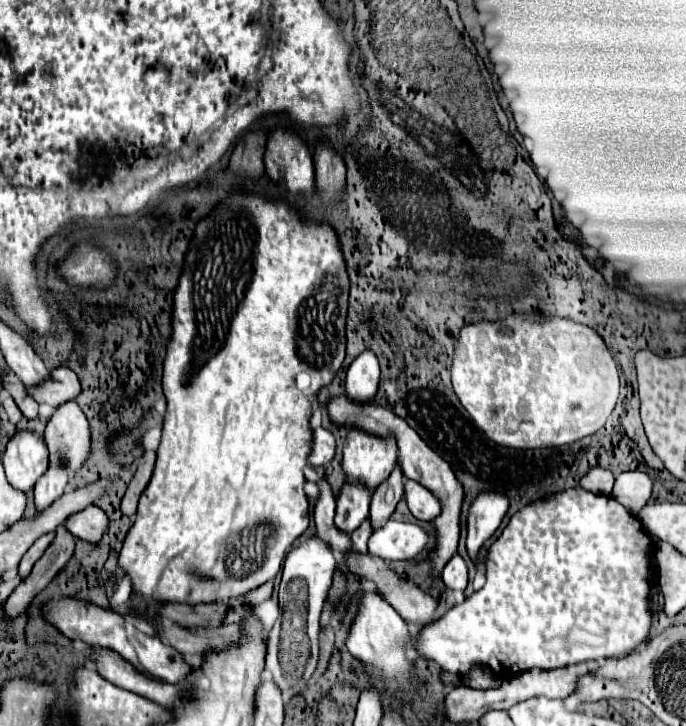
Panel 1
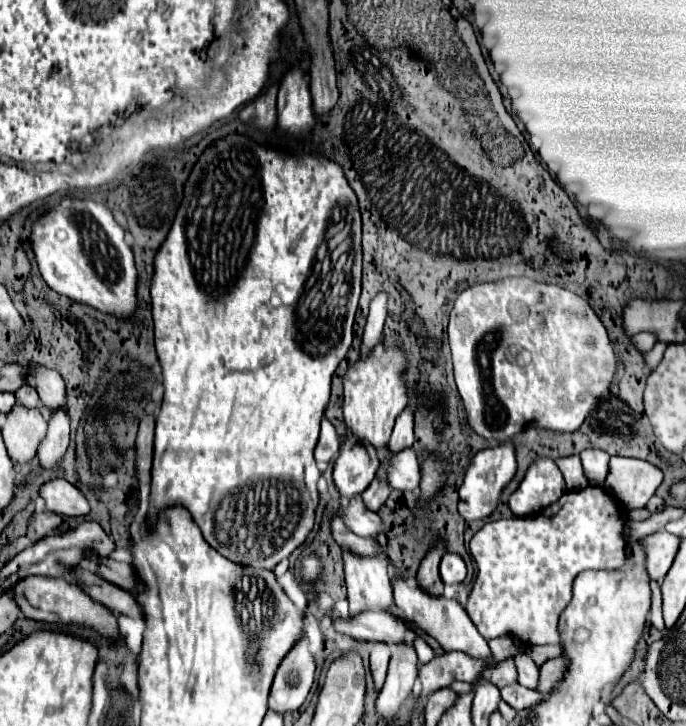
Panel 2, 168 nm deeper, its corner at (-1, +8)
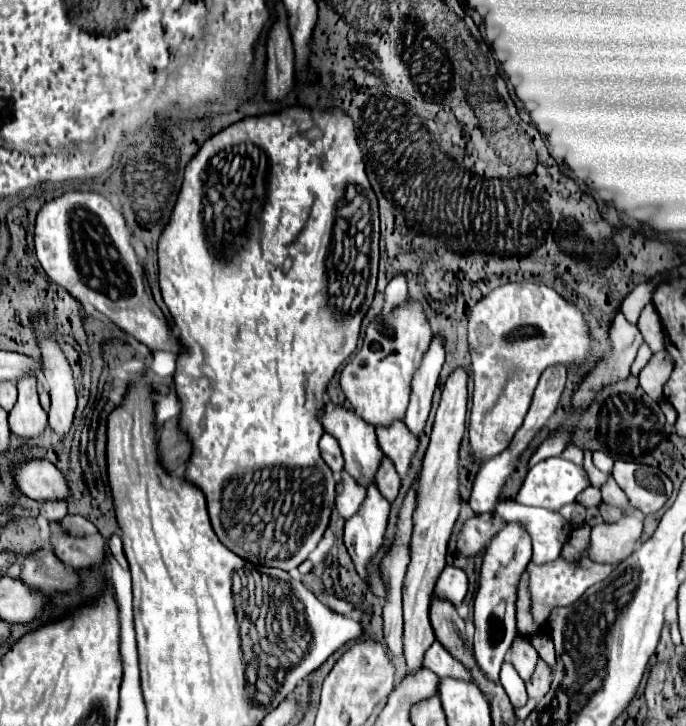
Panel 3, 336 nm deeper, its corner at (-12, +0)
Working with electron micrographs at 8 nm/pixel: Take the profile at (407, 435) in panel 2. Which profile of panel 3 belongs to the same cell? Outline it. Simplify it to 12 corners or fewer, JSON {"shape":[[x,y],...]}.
{"shape":[[436,334],[412,378],[404,422],[424,430],[442,364],[444,336]]}

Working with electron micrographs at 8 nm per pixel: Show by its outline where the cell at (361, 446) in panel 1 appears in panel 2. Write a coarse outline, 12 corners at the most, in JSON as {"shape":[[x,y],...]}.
{"shape":[[379,344],[343,378],[347,432],[387,448],[407,362]]}

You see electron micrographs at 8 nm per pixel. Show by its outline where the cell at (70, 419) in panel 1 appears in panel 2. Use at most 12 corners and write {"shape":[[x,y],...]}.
{"shape":[[39,366],[29,386],[45,412],[67,412],[67,388],[57,370]]}

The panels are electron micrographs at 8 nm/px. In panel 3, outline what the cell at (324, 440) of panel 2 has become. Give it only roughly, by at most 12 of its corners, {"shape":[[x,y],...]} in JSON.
{"shape":[[324,434],[320,454],[332,472],[344,470],[344,458],[334,436]]}

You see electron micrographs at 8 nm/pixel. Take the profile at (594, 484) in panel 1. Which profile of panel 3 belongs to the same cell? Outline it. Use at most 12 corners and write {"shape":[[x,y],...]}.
{"shape":[[596,450],[594,464],[598,470],[610,474],[612,460],[608,454]]}

